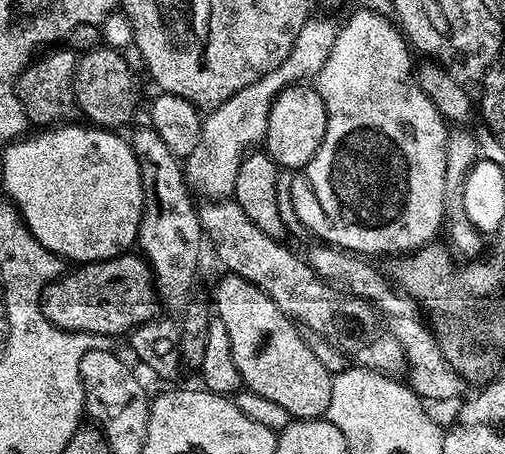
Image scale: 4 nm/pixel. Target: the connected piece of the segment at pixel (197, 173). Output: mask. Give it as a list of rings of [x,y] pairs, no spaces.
[[[307,19],[281,66],[269,70],[269,74],[257,82],[245,86],[245,90],[237,90],[237,94],[230,96],[223,104],[214,105],[203,116],[201,138],[197,146],[193,146],[193,154],[185,158],[185,180],[194,191],[196,188],[203,198],[227,198],[234,193],[237,170],[244,156],[256,145],[253,143],[266,137],[267,115],[272,101],[287,85],[306,81],[306,76],[318,77],[321,66],[325,66],[325,58],[329,58],[333,50],[336,31],[337,24],[331,20]]]

